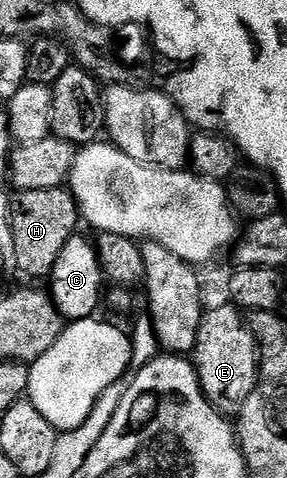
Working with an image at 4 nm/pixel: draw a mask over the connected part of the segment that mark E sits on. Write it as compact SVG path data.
M224 302L220 308L208 307L204 311L193 363L201 390L216 410L231 418L243 409L249 394L253 394L253 390L261 383L259 361L259 346L255 343L255 335L251 333L248 321L240 309L230 302Z

